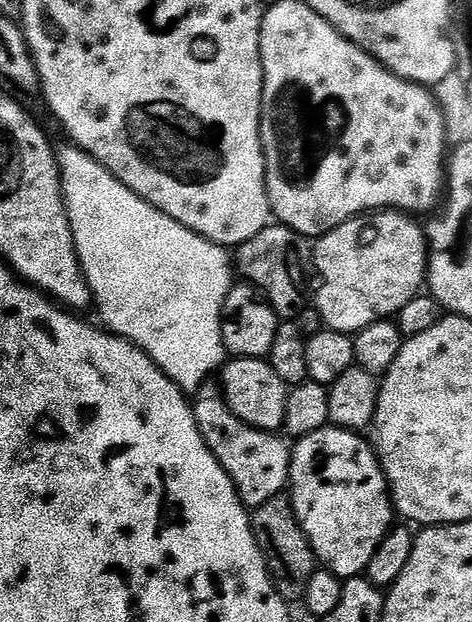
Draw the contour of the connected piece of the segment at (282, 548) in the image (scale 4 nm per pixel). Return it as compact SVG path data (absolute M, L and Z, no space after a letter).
M281 494L262 502L262 506L251 509L252 533L261 552L268 561L268 572L272 576L272 585L283 600L299 601L312 575L318 571L318 561L298 518L294 506L287 495Z

